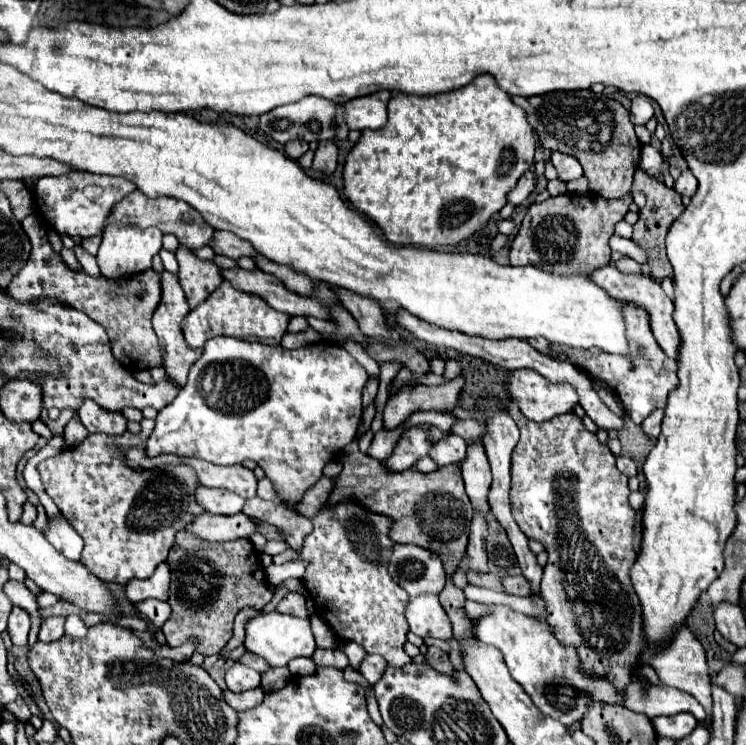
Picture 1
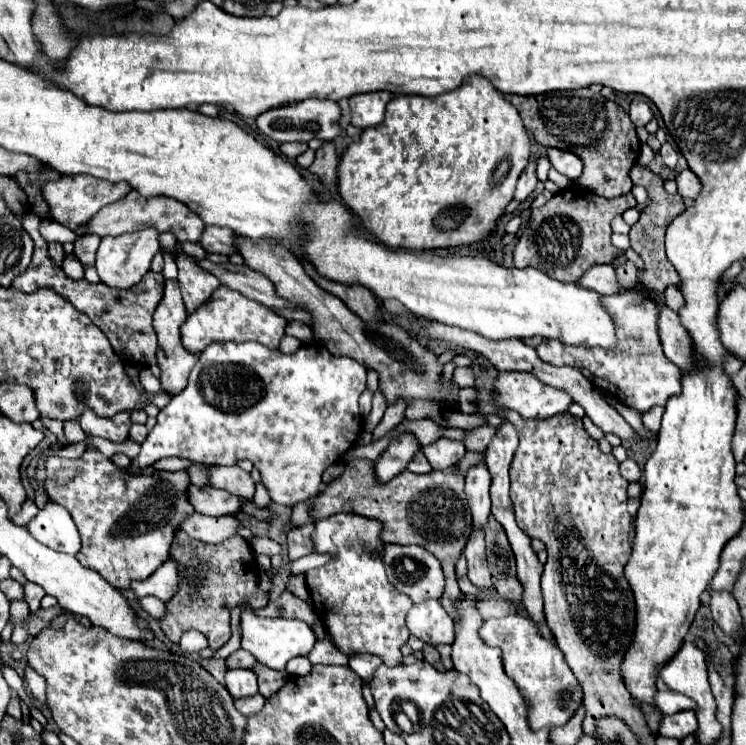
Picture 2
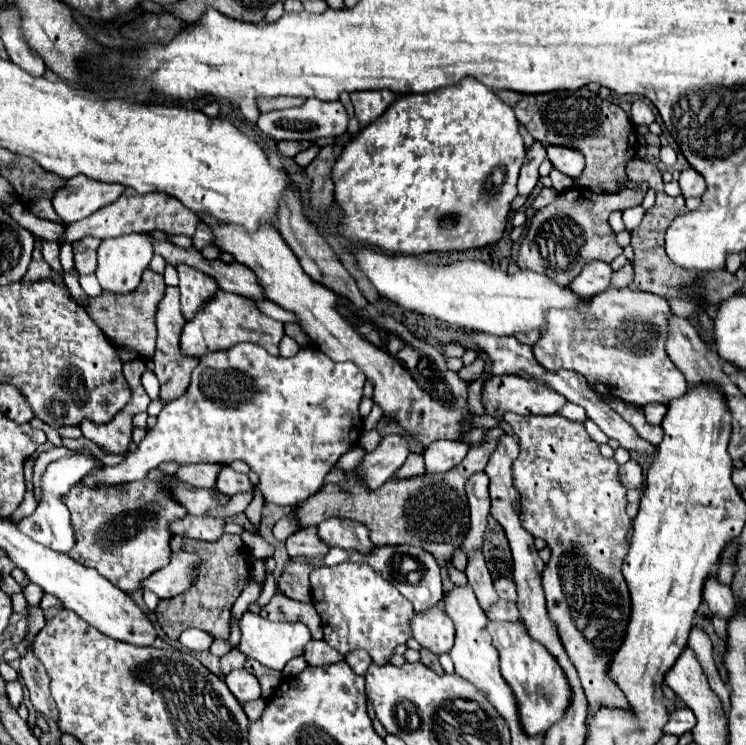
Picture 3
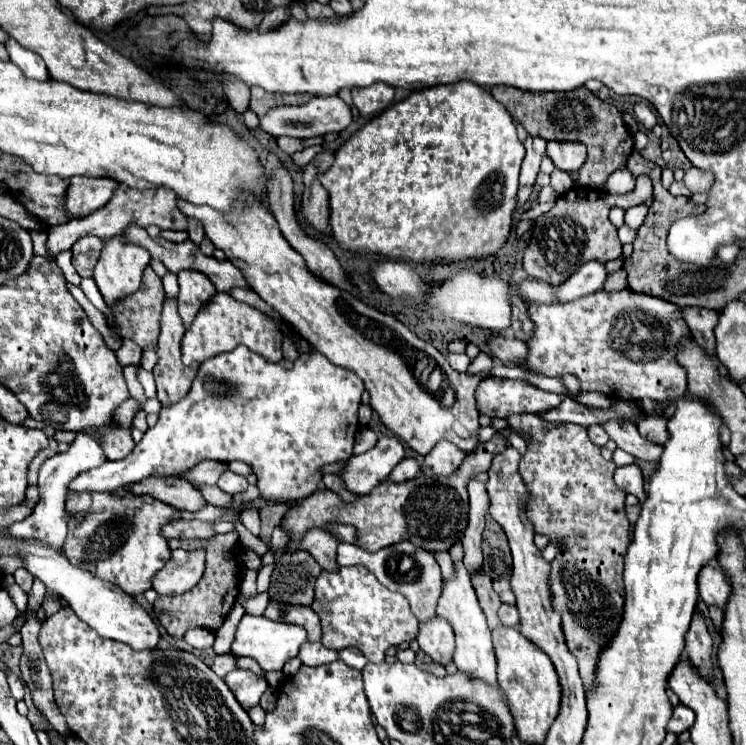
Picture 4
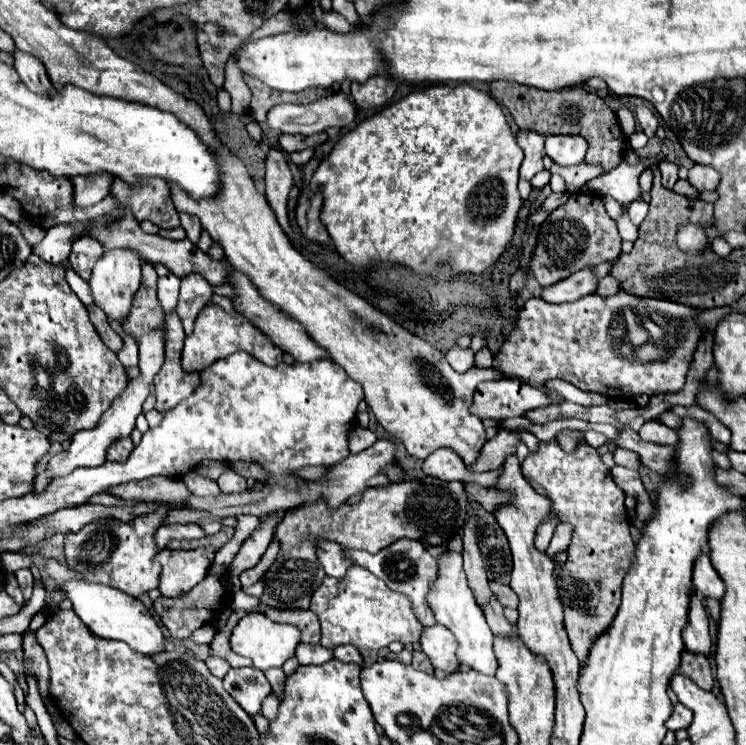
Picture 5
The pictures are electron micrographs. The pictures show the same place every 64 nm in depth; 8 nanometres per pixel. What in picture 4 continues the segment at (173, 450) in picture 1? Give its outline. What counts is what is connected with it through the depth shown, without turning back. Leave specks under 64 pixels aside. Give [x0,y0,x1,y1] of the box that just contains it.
[70,348,364,504]

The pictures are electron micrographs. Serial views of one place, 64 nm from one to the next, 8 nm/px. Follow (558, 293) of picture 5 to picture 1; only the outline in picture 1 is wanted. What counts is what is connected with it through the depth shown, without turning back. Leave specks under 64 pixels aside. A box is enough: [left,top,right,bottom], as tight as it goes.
[588,264,680,360]

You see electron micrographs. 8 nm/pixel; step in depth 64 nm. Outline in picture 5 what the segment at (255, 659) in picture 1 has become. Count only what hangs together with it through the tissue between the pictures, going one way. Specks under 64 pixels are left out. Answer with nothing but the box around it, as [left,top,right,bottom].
[204,656,230,678]

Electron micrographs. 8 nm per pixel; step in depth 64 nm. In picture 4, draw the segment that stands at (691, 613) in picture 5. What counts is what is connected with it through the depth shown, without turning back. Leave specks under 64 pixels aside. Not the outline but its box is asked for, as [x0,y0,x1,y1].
[686,612,712,684]

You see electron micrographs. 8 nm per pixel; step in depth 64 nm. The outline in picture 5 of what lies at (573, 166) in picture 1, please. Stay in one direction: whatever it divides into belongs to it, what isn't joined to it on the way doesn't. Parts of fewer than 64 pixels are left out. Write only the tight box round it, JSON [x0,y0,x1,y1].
[546,136,586,166]

